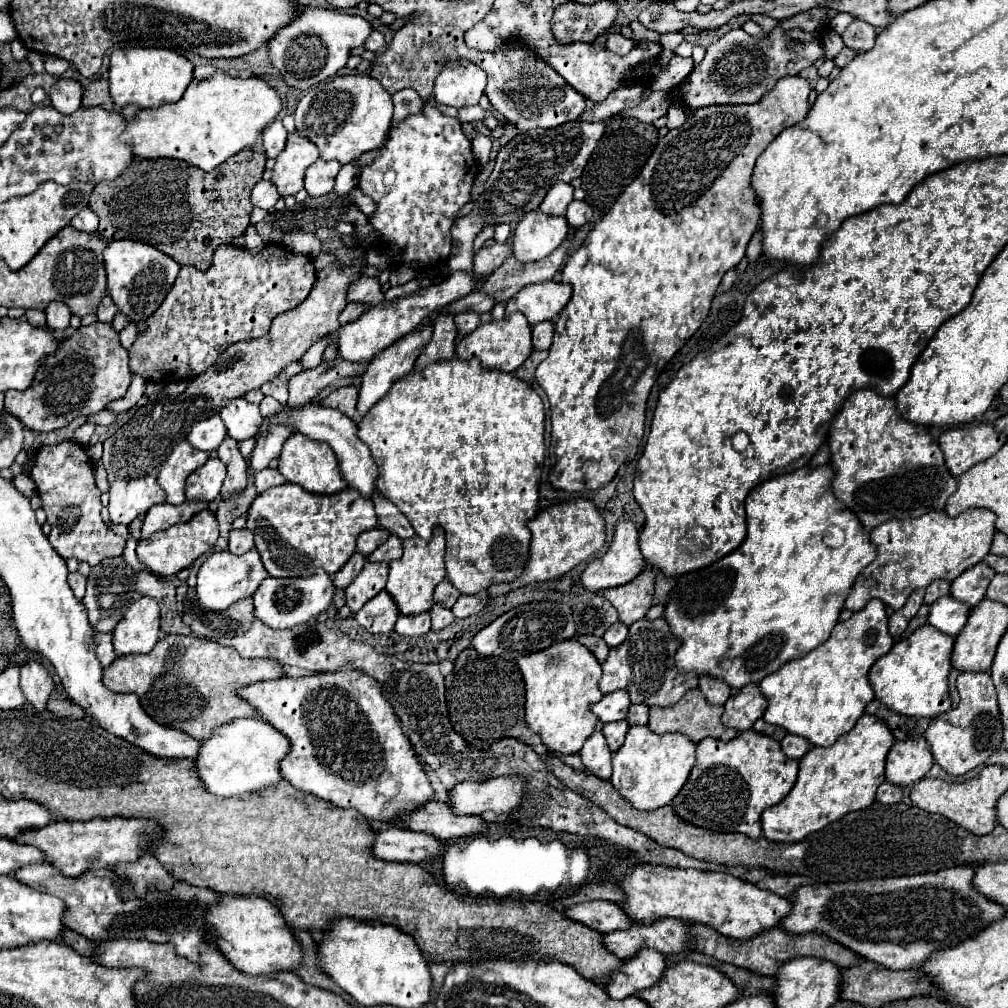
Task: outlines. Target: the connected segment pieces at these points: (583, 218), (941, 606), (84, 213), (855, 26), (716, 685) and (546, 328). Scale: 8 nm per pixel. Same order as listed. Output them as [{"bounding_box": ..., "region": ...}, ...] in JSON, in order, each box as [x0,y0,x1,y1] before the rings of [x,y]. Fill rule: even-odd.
[{"bounding_box":[565,200,593,228],"region":[[[573,200],[567,208],[567,214],[565,214],[569,226],[573,228],[581,228],[583,224],[591,222],[593,220],[593,208],[585,202],[585,200]]]},{"bounding_box":[929,596,969,636],"region":[[[943,596],[929,606],[929,624],[943,634],[957,636],[967,622],[969,608],[959,604],[953,596]]]},{"bounding_box":[71,208,99,232],"region":[[[83,208],[83,210],[71,220],[71,226],[73,226],[73,228],[77,228],[77,230],[87,230],[87,232],[97,230],[97,224],[99,224],[99,220],[97,220],[97,216],[91,212],[91,208]]]},{"bounding_box":[841,18,877,52],"region":[[[855,18],[847,30],[841,34],[845,46],[857,50],[857,52],[865,52],[865,50],[871,50],[873,44],[875,44],[875,38],[877,38],[877,32],[871,24],[867,24],[865,20],[861,18]]]},{"bounding_box":[699,676,731,706],"region":[[[701,676],[699,678],[699,690],[705,694],[707,702],[713,704],[713,706],[723,706],[731,696],[729,686],[723,684],[717,678],[711,678],[711,676]]]},{"bounding_box":[533,320,553,350],"region":[[[545,320],[533,326],[533,350],[549,350],[553,340],[553,322]]]}]

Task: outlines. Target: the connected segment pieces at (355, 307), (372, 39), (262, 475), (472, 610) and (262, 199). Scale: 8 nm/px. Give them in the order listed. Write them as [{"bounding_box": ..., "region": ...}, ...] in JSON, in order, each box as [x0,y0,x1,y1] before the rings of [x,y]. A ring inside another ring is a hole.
[{"bounding_box":[339,302,363,326],"region":[[[349,302],[349,304],[347,304],[347,308],[345,308],[345,310],[339,314],[339,324],[341,324],[341,326],[345,326],[347,322],[357,320],[361,314],[363,314],[363,304]]]},{"bounding_box":[365,30,385,52],"region":[[[375,30],[375,34],[371,34],[371,36],[367,38],[365,48],[371,50],[371,52],[379,52],[379,50],[383,50],[383,48],[385,48],[385,38],[383,38],[383,34]]]},{"bounding_box":[253,468,285,492],"region":[[[265,468],[263,472],[257,472],[255,478],[253,478],[253,484],[257,488],[257,492],[265,492],[273,486],[279,486],[279,484],[285,484],[281,472],[277,472],[277,468]]]},{"bounding_box":[451,592,487,618],"region":[[[479,592],[475,596],[461,594],[455,606],[451,608],[451,612],[455,614],[455,618],[467,618],[467,616],[479,614],[485,608],[485,604],[487,604],[487,592]]]},{"bounding_box":[251,180,281,210],"region":[[[269,180],[257,182],[255,188],[253,188],[253,192],[251,192],[251,202],[253,202],[253,206],[263,208],[263,210],[271,210],[271,208],[277,204],[279,198],[281,198],[281,196],[279,196],[277,188],[275,188]]]}]

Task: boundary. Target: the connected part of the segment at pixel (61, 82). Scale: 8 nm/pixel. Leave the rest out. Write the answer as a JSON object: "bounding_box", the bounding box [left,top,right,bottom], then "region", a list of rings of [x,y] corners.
{"bounding_box":[49,78,83,114],"region":[[[59,78],[49,92],[53,108],[59,110],[61,114],[75,112],[81,106],[81,96],[83,96],[81,84],[71,78]]]}

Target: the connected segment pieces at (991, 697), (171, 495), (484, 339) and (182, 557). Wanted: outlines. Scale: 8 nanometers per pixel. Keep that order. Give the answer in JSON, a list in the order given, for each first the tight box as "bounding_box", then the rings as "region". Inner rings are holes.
[{"bounding_box":[923,672,1003,776],"region":[[[961,672],[957,676],[957,690],[961,696],[957,708],[933,718],[923,734],[931,746],[935,762],[949,776],[959,776],[973,770],[1003,744],[1003,722],[997,706],[997,690],[991,682],[989,672]]]},{"bounding_box":[157,442,209,504],"region":[[[181,442],[173,448],[171,456],[165,460],[157,474],[157,484],[167,492],[167,504],[185,502],[185,480],[195,468],[207,462],[209,454],[191,448],[187,442]]]},{"bounding_box":[455,312,531,372],"region":[[[513,312],[513,316],[499,320],[499,322],[491,320],[487,324],[481,324],[475,332],[467,334],[459,342],[455,354],[457,354],[457,358],[463,358],[463,360],[479,358],[483,368],[515,372],[531,354],[531,326],[527,324],[527,318],[521,312]]]},{"bounding_box":[137,510,219,578],"region":[[[201,510],[189,522],[175,524],[175,526],[171,526],[165,532],[159,532],[155,536],[149,536],[149,538],[139,540],[139,544],[137,544],[137,558],[153,574],[163,576],[163,578],[169,578],[169,576],[177,574],[179,570],[187,568],[201,554],[209,552],[215,546],[217,536],[219,536],[219,526],[217,526],[215,514],[211,510]]]}]

